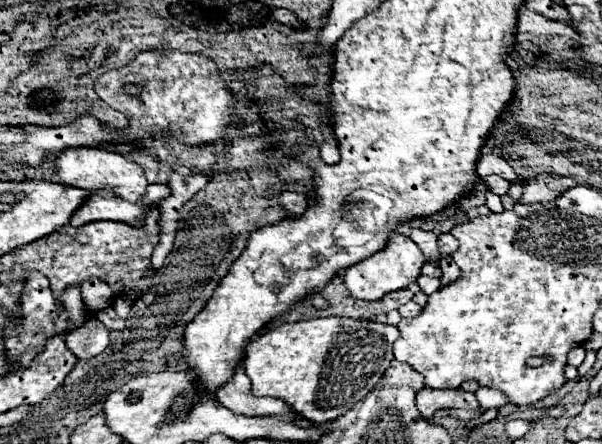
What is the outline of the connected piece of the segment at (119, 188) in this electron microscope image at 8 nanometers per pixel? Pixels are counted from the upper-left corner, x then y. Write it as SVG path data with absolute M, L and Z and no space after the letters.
M78 146L78 148L62 150L56 156L56 172L58 172L62 184L70 184L70 186L84 188L84 190L108 188L118 198L122 198L126 202L132 202L132 204L140 202L146 194L146 188L148 188L148 180L144 176L142 166L138 166L136 162L124 158L118 152L108 152L108 150L102 150L102 148Z

